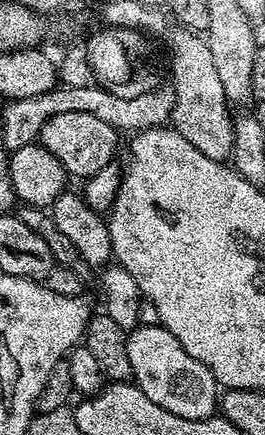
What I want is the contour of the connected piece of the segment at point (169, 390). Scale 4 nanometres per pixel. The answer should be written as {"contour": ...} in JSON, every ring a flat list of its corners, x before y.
{"contour":[[139,324,126,336,125,354,132,367,132,379,152,403,184,419,204,419,215,416,220,399,220,386,211,369,193,359,181,347,180,341,161,324]]}

